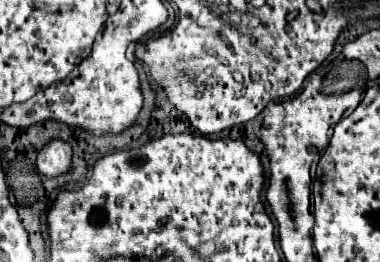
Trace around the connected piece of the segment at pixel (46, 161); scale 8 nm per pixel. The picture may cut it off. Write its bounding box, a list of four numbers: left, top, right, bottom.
[38,140,72,176]

